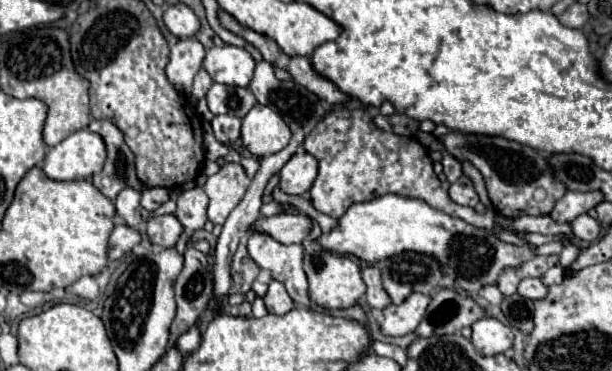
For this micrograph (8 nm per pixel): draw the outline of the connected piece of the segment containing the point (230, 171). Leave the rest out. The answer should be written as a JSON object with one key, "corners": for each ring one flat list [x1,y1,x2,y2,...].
{"corners":[[225,163,215,175,207,177,203,191,209,197,209,221,223,225,227,215,243,199,247,185,251,185,251,179,239,163]]}

